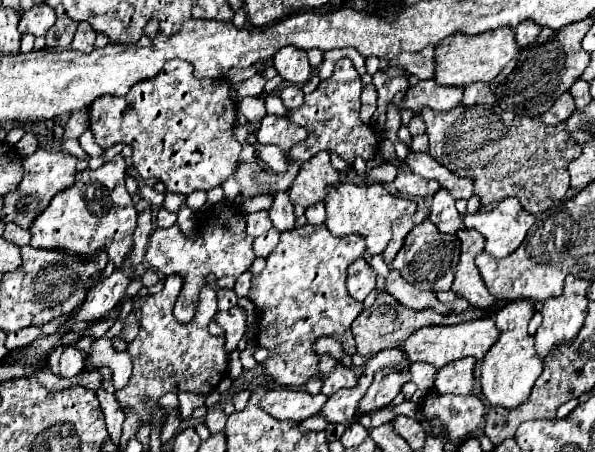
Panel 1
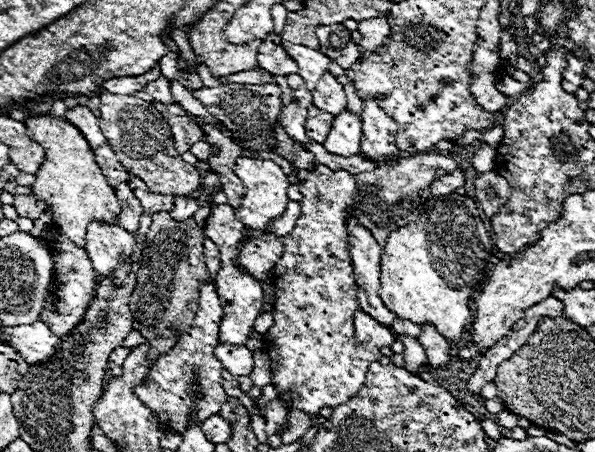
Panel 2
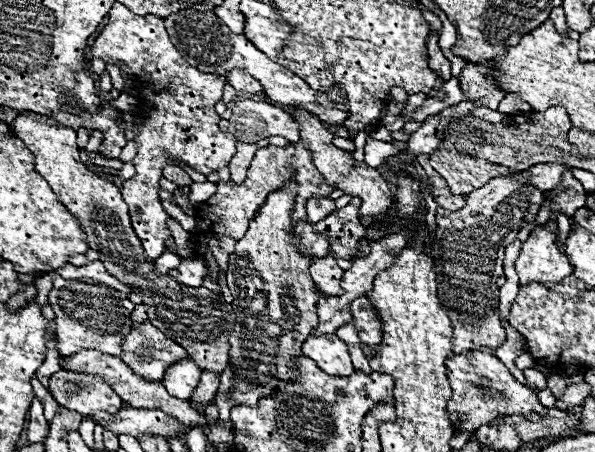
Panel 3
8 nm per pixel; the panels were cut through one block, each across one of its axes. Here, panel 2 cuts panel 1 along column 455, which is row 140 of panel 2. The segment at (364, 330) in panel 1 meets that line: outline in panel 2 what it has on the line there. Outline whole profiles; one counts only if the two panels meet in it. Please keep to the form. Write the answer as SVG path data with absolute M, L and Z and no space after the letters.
M312 104L312 108L308 108L308 120L306 120L306 136L310 140L316 140L316 142L324 142L330 128L332 128L332 122L334 122L334 116L328 114L328 112L320 112L320 108L316 108Z

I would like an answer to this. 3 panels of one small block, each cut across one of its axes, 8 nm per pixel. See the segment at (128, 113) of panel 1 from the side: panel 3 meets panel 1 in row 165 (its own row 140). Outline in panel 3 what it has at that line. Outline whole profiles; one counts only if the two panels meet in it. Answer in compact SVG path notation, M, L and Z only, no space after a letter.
M114 4L108 12L110 24L94 40L90 52L108 64L126 66L136 80L132 94L142 102L142 114L134 118L134 144L138 154L134 156L136 176L122 182L122 196L130 206L130 220L138 234L146 256L156 260L172 238L168 220L172 218L160 202L160 178L166 164L186 164L202 174L214 172L230 162L234 156L236 140L218 126L220 116L214 112L216 102L222 100L226 80L214 74L200 72L186 64L174 44L168 38L164 20L158 16L136 16L124 4Z

